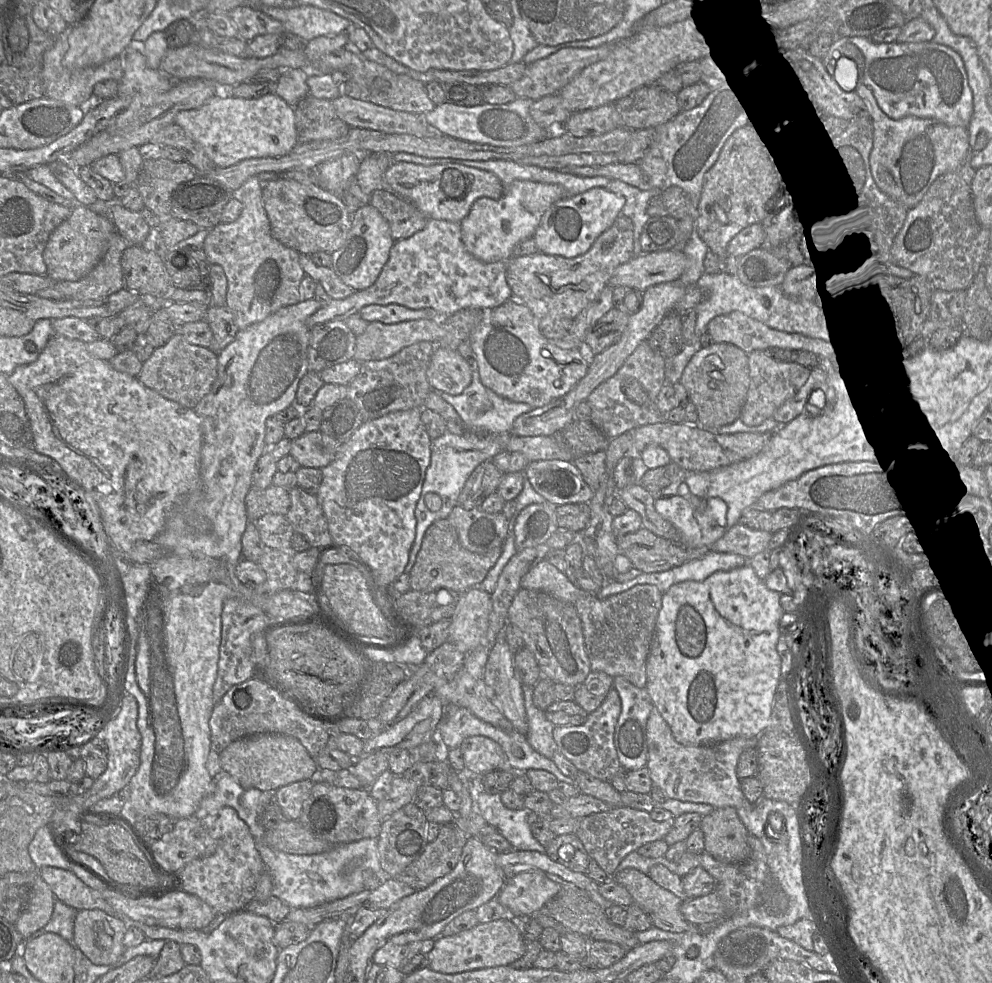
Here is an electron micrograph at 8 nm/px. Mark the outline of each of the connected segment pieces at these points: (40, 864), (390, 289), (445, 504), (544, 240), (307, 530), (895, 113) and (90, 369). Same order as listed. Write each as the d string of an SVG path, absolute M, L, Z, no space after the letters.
M43 826L36 831L28 846L28 853L37 870L46 866L70 870L70 863L60 844L55 843L49 826Z
M429 219L424 229L409 238L397 240L377 280L364 290L344 299L330 302L309 316L306 324L313 326L331 320L344 320L367 305L399 304L411 309L432 308L440 316L450 316L466 308L490 310L512 298L506 281L506 261L485 263L465 248L460 223Z
M447 430L440 437L431 441L430 464L426 470L421 494L415 508L416 532L413 545L411 547L405 574L410 574L421 548L422 540L427 528L436 520L448 518L453 507L457 505L458 497L473 470L482 462L486 461L486 456L492 460L494 456L472 452L471 449L457 447L446 444L444 437L449 434Z
M595 187L552 204L542 216L533 238L539 252L573 258L586 253L594 241L622 214L625 198L607 188Z
M296 486L289 491L289 497L290 508L286 517L293 531L302 534L310 547L317 549L333 541L317 496Z
M837 37L829 47L826 56L824 56L824 59L822 60L822 65L826 72L833 73L836 60L838 60L840 57L846 57L855 62L858 71L857 83L863 83L871 90L879 108L889 118L897 120L907 116L914 116L919 118L933 119L942 122L948 126L962 126L968 128L969 122L973 114L973 95L968 84L967 73L964 67L963 60L961 56L950 47L937 44L933 41L917 43L875 43L869 37Z
M53 334L52 337L49 339L45 348L39 354L37 360L35 360L34 362L32 362L30 364L21 365L21 366L16 367L15 370L10 375L8 375L8 380L11 383L11 385L16 389L16 391L18 392L18 394L21 396L21 398L24 401L26 414L27 414L27 417L29 419L31 430L32 430L33 437L34 437L34 449L35 449L35 451L55 460L61 466L64 474L86 493L87 501L88 501L90 506L93 506L95 508L97 514L99 515L99 517L102 521L102 524L104 526L104 529L105 529L105 531L108 535L108 538L110 540L110 543L112 545L112 551L115 554L117 554L121 557L125 557L125 555L128 554L128 552L132 549L132 547L134 546L134 544L136 542L138 542L138 541L154 541L154 539L163 531L165 524L166 524L166 520L168 518L168 514L169 514L171 508L176 503L181 501L183 498L188 498L191 495L193 495L194 493L196 493L198 491L198 489L200 488L199 468L200 468L200 454L201 454L201 447L202 447L202 431L201 431L201 425L200 425L200 418L197 416L194 409L183 407L174 401L171 401L171 400L164 398L163 396L161 396L160 394L158 394L154 390L144 386L138 380L137 377L131 377L131 376L128 376L124 373L118 372L111 367L111 365L109 364L108 361L94 358L88 352L88 350L86 348L86 343L79 341L79 340L76 340L76 339L69 339L69 338L61 336L61 335Z

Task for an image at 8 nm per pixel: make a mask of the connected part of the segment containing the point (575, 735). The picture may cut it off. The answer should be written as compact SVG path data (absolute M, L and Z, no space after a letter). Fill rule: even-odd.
M611 688L602 704L593 712L589 713L586 721L579 726L554 726L553 738L558 750L582 772L605 782L611 782L616 773L622 769L614 746L614 731L617 720L621 713L621 700L615 688Z

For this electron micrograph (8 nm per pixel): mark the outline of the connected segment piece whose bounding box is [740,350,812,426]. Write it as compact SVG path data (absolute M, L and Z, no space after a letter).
M761 350L750 352L747 357L750 383L740 419L747 426L758 426L772 418L779 407L795 396L808 380L812 369L797 363L775 360L766 351Z

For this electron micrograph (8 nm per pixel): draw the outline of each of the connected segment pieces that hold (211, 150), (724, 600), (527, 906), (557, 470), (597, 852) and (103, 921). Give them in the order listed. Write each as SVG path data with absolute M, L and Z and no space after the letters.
M219 93L199 108L178 112L174 123L202 147L215 168L226 168L250 158L285 155L298 143L295 109L274 93L257 99Z
M748 563L729 571L717 571L703 581L676 583L662 594L662 605L646 660L646 689L654 707L668 723L678 743L711 745L736 736L758 738L768 729L774 694L781 679L781 657L777 652L777 643L780 637L779 622L785 611L780 605L780 595L778 592L770 590Z
M529 870L507 878L497 900L516 916L530 916L542 910L561 888L542 871Z
M532 461L523 475L538 494L555 505L589 503L594 496L573 461Z
M618 806L579 819L575 834L589 857L594 859L608 875L613 876L625 856L648 842L663 839L672 825L673 820L655 821L646 811Z
M99 909L78 910L73 931L73 944L95 965L116 965L125 951L123 938L127 926L116 917Z

